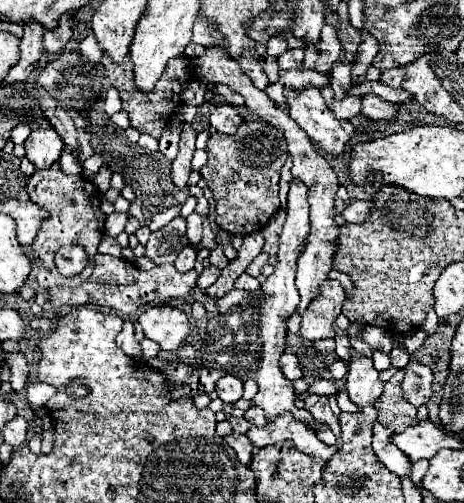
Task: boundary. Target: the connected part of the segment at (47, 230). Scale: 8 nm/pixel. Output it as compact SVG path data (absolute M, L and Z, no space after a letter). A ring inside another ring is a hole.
M55 163L55 165L51 165L51 169L35 171L35 173L29 177L27 193L29 193L31 201L35 201L41 209L49 211L49 217L41 223L41 229L39 229L39 233L37 233L37 239L35 239L35 243L31 245L33 255L35 255L35 267L37 267L37 271L35 271L35 273L37 273L37 283L39 283L43 289L49 289L49 287L55 287L55 285L77 287L79 283L83 283L83 281L91 275L91 271L93 271L93 263L91 263L91 261L93 261L93 257L95 257L95 253L97 253L97 245L99 245L99 241L101 241L101 237L103 237L105 215L103 215L103 211L99 209L101 197L99 197L97 187L95 187L87 177L83 177L83 175L65 175L65 173L61 171L59 163ZM63 245L83 245L85 251L87 251L87 257L89 257L89 263L91 263L91 265L87 265L87 267L85 267L79 275L75 275L75 277L63 277L63 275L57 271L55 261L53 261L53 259L55 259L55 253L57 253Z

